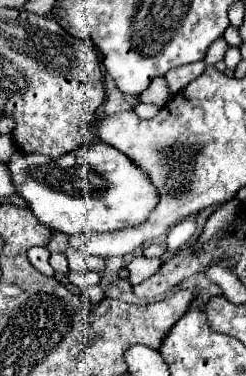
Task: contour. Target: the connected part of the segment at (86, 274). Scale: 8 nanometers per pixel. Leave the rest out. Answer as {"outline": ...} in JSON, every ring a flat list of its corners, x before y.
{"outline":[[67,271,67,279,77,285,77,287,83,287,83,289,89,289,91,285,99,283,99,273,93,273,93,271,83,271,83,273,77,273,77,271]]}

